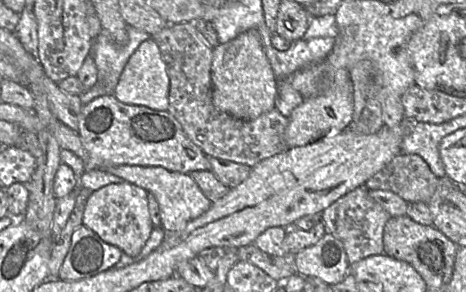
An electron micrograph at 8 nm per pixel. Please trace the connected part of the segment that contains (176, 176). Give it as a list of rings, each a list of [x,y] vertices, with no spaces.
[[[116,165],[104,170],[152,193],[161,211],[160,227],[166,232],[183,229],[190,221],[205,213],[212,203],[189,174],[172,172],[161,166]]]

